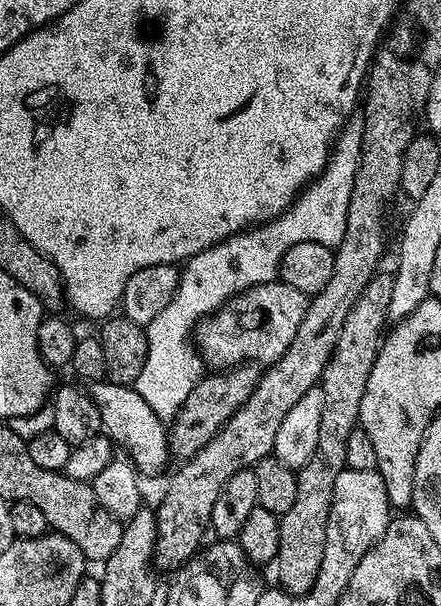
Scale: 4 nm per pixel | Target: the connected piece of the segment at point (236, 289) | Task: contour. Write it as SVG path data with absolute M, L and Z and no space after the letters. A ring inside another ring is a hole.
M353 119L342 128L341 134L337 137L333 150L330 152L328 165L301 192L300 196L294 199L289 210L284 211L277 218L271 219L267 223L254 225L240 231L238 235L224 239L222 243L215 244L211 249L201 251L198 255L192 255L180 268L181 284L177 287L175 297L171 297L171 305L167 305L167 309L163 309L163 313L157 314L155 321L144 324L145 336L147 337L147 357L143 361L143 369L135 384L139 397L143 397L143 401L147 401L147 405L151 405L151 409L155 409L159 418L166 421L174 420L180 413L182 405L187 401L188 394L206 374L207 367L203 362L202 352L197 350L194 340L191 338L202 319L212 315L226 301L235 295L240 295L248 287L257 287L260 283L274 282L278 278L281 262L287 253L287 249L291 249L296 243L315 241L334 249L341 244L347 225L347 211L350 209L351 195L354 192L355 175L358 171L358 165L361 163L363 127L364 122L362 120Z

